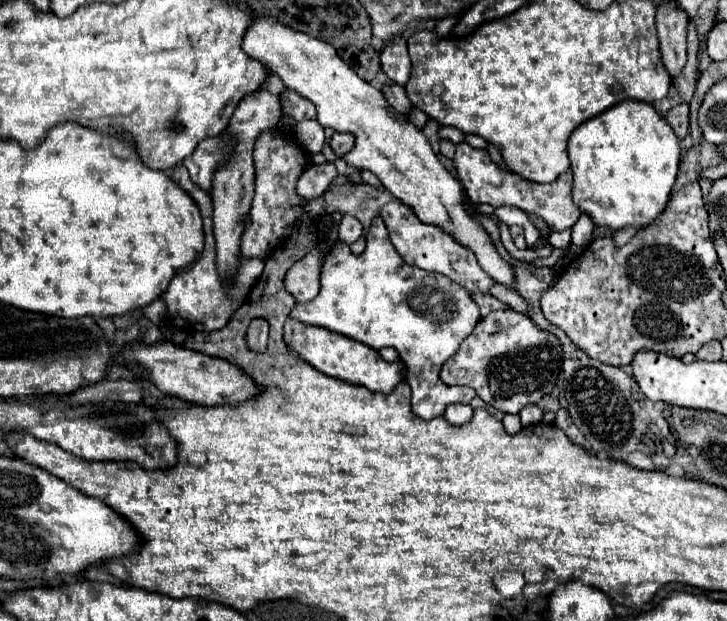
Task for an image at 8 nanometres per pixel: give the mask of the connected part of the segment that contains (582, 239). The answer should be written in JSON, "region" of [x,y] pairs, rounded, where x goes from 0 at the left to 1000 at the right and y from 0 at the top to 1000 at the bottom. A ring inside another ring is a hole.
{"region":[[[801,345],[801,348],[795,351],[795,357],[790,361],[790,367],[787,367],[787,393],[795,393],[795,396],[806,396],[806,393],[812,390],[812,377],[814,377],[814,367],[817,367],[814,354],[812,354],[806,345]]]}

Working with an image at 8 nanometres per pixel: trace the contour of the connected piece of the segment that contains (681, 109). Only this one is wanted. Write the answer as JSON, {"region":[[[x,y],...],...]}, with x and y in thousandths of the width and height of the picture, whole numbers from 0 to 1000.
{"region":[[[930,167],[927,174],[922,174],[916,180],[913,190],[924,203],[924,209],[930,213],[930,219],[935,225],[941,225],[941,219],[946,216],[946,167]]]}

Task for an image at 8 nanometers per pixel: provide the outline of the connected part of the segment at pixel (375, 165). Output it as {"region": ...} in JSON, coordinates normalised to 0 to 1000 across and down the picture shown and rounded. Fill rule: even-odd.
{"region":[[[349,23],[333,61],[333,81],[344,93],[358,97],[371,119],[382,122],[391,132],[393,142],[432,164],[437,177],[437,196],[443,203],[462,213],[481,213],[490,219],[487,245],[470,251],[479,267],[514,277],[534,309],[569,335],[578,354],[583,354],[586,361],[605,361],[633,393],[649,399],[649,406],[657,412],[660,428],[682,454],[693,461],[707,457],[704,428],[691,419],[669,370],[649,351],[646,341],[641,341],[641,319],[635,312],[633,293],[624,290],[616,274],[602,261],[583,216],[569,200],[564,200],[556,184],[547,184],[528,161],[520,142],[498,129],[479,103],[473,103],[473,97],[451,68],[402,48],[380,29]]]}

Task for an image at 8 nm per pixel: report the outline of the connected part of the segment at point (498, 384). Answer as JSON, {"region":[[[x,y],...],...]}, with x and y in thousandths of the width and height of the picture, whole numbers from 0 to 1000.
{"region":[[[682,499],[666,509],[652,535],[635,551],[627,573],[622,573],[605,599],[613,618],[646,622],[669,651],[693,667],[715,667],[726,651],[740,651],[757,634],[773,596],[773,554],[768,541],[740,528],[729,509],[696,499]]]}

